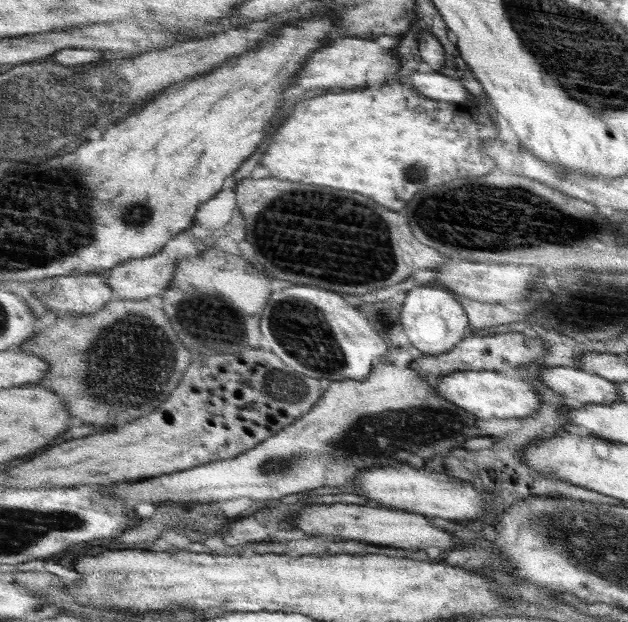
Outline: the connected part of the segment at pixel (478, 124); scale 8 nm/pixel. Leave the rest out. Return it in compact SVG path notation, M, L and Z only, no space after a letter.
M399 83L399 84L382 84L380 87L372 88L358 88L358 90L346 90L346 92L330 92L330 94L322 94L322 96L315 96L311 99L304 99L300 102L300 106L295 104L294 112L276 128L276 132L272 134L272 142L268 146L268 150L264 152L262 156L262 166L266 166L270 170L269 174L274 174L276 178L284 178L284 180L298 180L298 182L304 182L304 184L316 184L316 186L330 186L330 180L332 180L332 186L334 188L344 188L344 190L352 190L352 192L358 192L358 194L366 194L370 196L372 200L376 200L378 204L390 208L390 210L402 210L402 208L408 205L408 202L412 200L414 194L418 194L420 190L426 190L426 188L432 188L432 186L438 186L438 184L444 184L444 182L450 182L450 180L456 180L456 178L480 178L480 176L486 176L488 172L492 172L497 168L496 160L491 156L486 156L483 145L486 140L494 140L496 138L496 128L494 128L494 122L490 120L490 114L478 113L474 110L474 105L470 105L468 102L446 102L442 100L433 100L431 97L423 96L419 94L412 84Z

